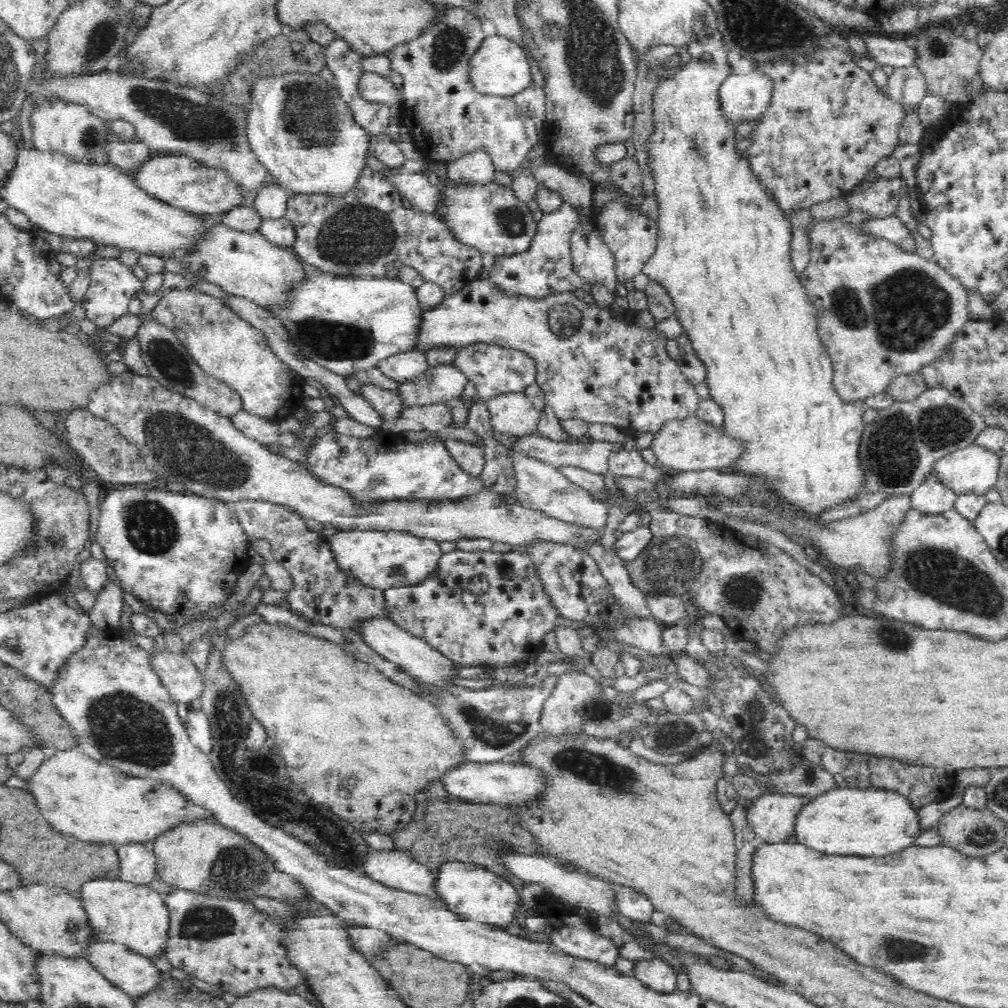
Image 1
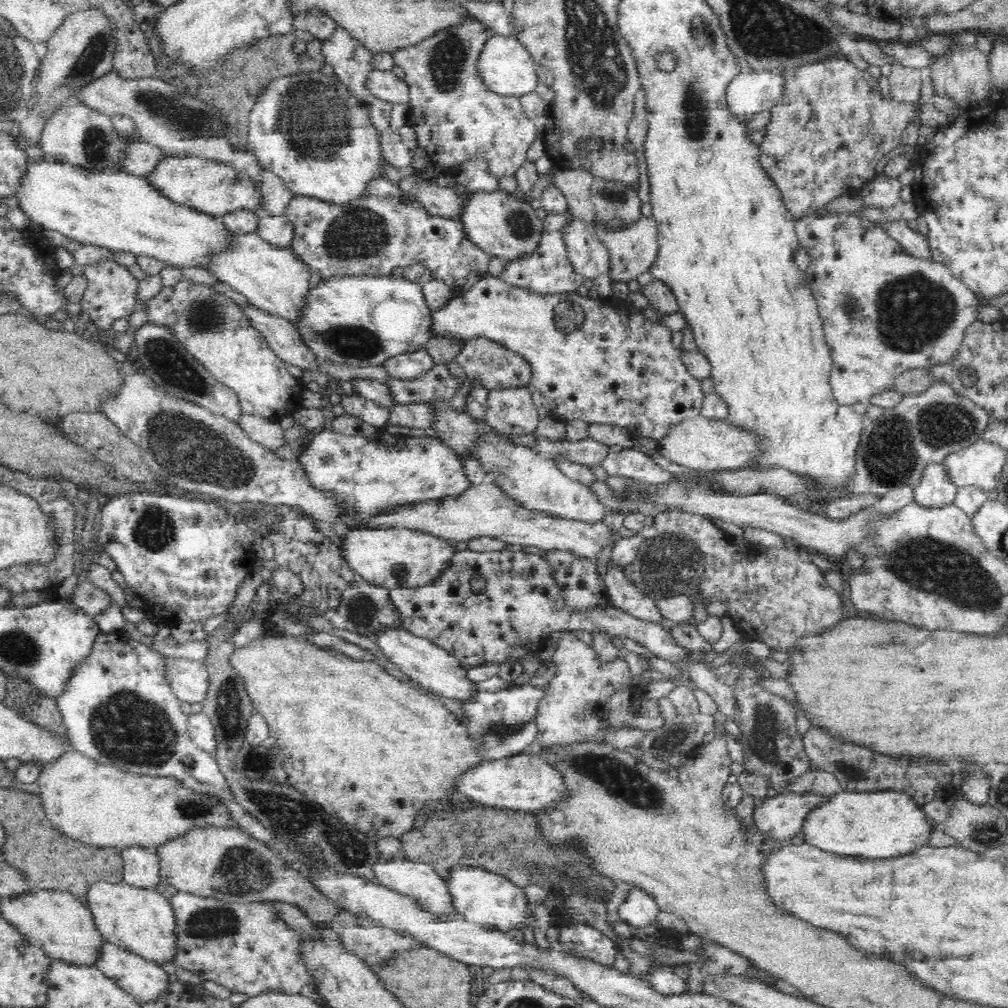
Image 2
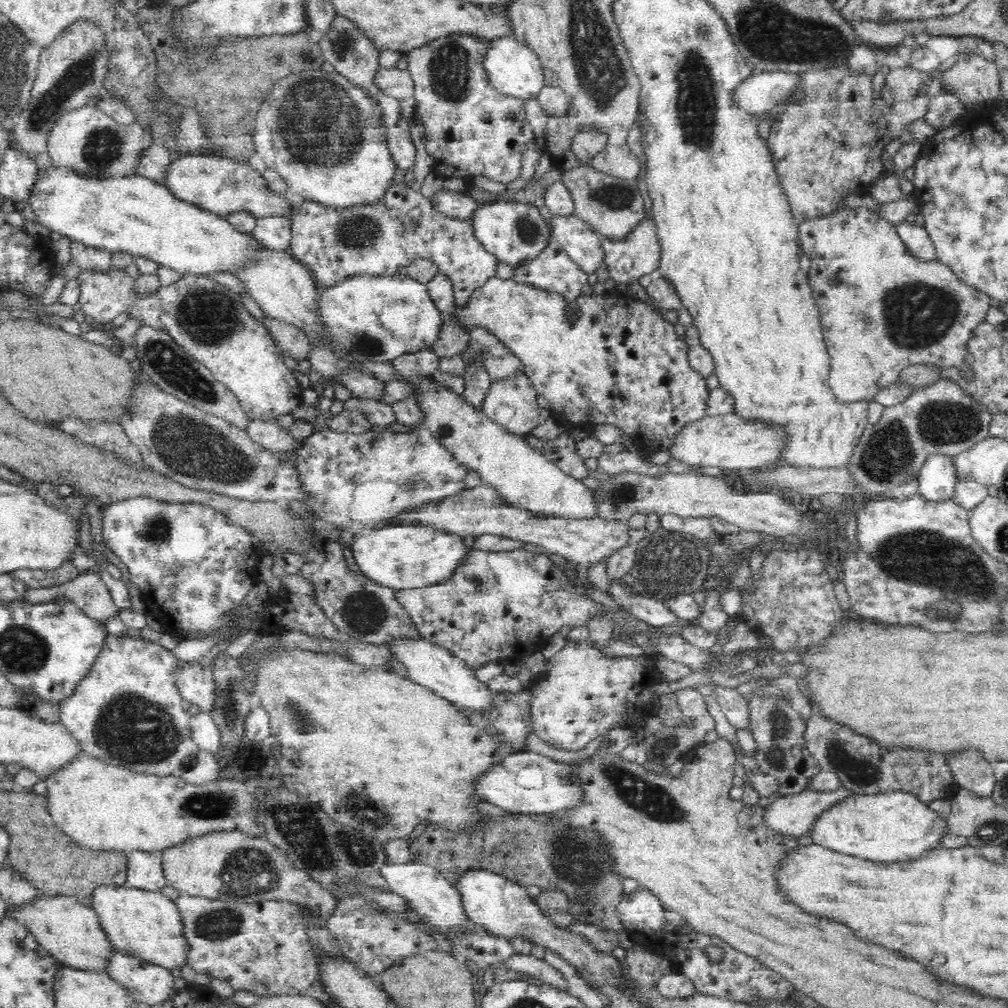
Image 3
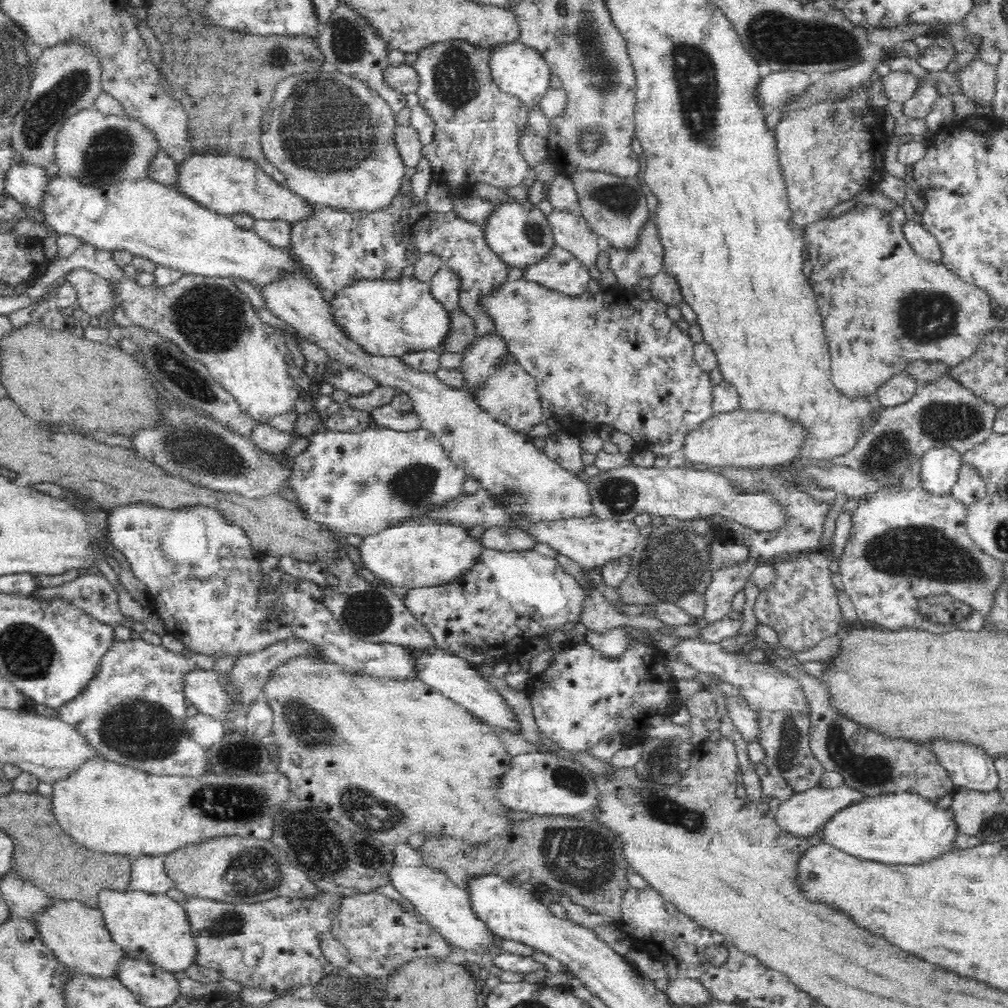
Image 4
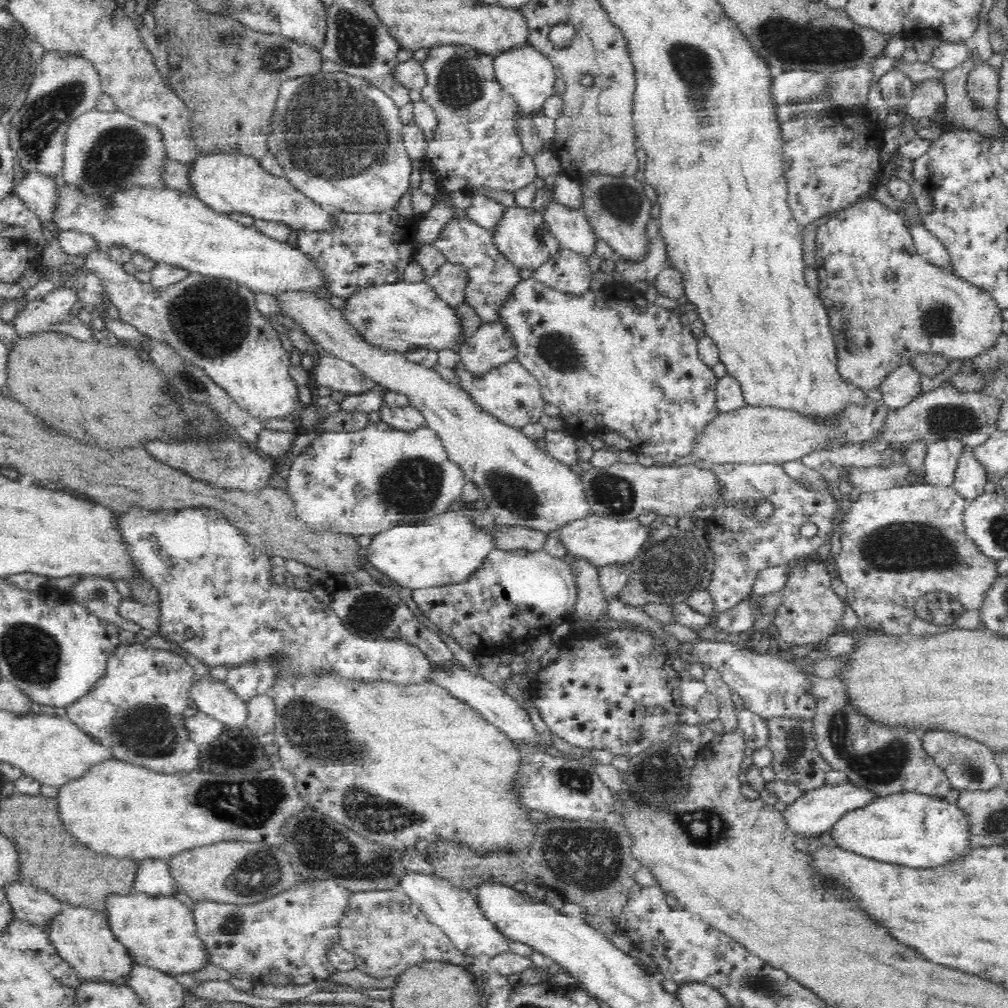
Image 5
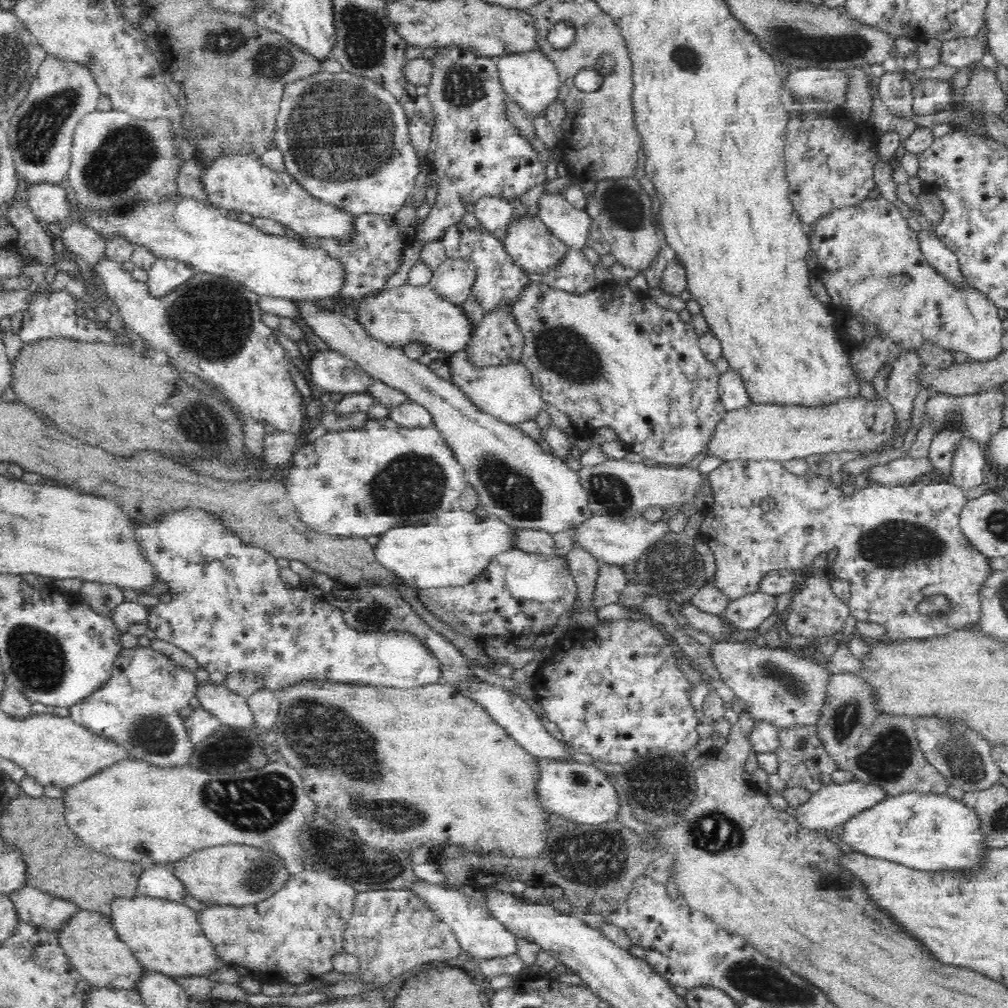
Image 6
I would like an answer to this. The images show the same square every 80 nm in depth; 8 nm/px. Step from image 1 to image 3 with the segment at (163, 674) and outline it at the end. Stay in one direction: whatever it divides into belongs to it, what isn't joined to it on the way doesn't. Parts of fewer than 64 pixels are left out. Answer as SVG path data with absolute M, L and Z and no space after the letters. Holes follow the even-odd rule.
M196 662L184 665L176 678L180 695L191 704L196 704L200 712L212 713L218 704L216 679L210 666Z

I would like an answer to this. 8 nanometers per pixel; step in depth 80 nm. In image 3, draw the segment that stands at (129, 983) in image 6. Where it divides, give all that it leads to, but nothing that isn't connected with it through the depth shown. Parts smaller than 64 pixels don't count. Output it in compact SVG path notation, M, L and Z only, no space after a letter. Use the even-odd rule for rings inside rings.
M42 896L32 904L20 908L9 907L8 910L8 916L14 916L19 922L27 924L27 928L35 935L36 941L66 967L85 970L85 972L106 973L110 958L117 952L103 930L98 912L73 897Z

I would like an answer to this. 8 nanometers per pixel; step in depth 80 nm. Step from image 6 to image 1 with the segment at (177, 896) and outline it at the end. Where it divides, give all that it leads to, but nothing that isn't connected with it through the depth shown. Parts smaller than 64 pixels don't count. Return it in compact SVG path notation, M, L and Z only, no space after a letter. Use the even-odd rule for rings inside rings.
M131 843L116 847L120 858L120 881L148 886L157 879L157 859L151 844Z

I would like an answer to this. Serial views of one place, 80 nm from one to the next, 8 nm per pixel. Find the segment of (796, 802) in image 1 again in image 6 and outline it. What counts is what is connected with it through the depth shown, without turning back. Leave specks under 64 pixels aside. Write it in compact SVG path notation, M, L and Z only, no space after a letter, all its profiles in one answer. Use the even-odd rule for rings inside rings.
M858 780L844 784L833 782L830 786L824 786L818 792L814 792L808 802L804 802L802 806L796 807L796 817L812 830L831 830L836 828L836 826L843 825L844 822L848 822L850 818L857 817L864 810L880 804L888 795L887 790L883 786L872 783Z

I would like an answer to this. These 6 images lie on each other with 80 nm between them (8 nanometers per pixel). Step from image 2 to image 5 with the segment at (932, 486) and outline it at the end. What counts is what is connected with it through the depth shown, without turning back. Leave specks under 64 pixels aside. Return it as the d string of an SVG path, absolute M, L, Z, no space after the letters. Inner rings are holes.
M949 438L929 443L920 480L938 486L952 485L964 448L960 440Z

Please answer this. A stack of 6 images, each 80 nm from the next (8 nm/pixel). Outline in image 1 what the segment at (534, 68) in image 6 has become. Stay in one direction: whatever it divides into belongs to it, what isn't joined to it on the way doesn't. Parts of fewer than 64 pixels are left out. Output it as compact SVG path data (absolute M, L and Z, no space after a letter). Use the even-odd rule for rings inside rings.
M495 35L487 37L482 47L470 60L470 79L474 87L484 94L492 96L512 97L514 94L524 92L526 88L532 88L532 68L528 62L528 56L520 44L512 40Z

